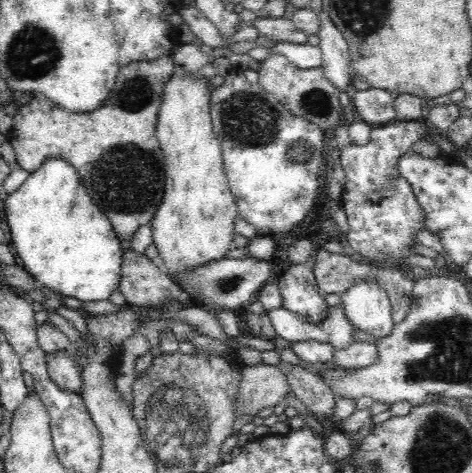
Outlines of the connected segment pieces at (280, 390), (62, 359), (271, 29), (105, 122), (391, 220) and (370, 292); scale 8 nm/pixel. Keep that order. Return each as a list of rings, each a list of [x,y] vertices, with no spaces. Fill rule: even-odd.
[[[282,363],[258,366],[244,366],[238,394],[236,394],[236,413],[238,418],[243,414],[256,415],[267,406],[276,406],[291,392]]]
[[[67,352],[47,353],[45,366],[52,382],[68,392],[79,392],[81,380],[77,374],[76,366],[73,364],[72,358],[69,358]]]
[[[259,15],[255,20],[254,25],[263,38],[271,39],[277,43],[308,43],[308,35],[305,32],[302,32],[292,22],[292,19],[286,19],[284,17],[266,18]]]
[[[170,53],[158,56],[154,60],[123,66],[115,79],[116,84],[108,100],[92,112],[65,111],[56,108],[56,104],[52,104],[46,96],[34,94],[30,102],[16,109],[13,125],[7,134],[15,150],[18,166],[32,173],[47,159],[62,158],[68,161],[77,170],[96,206],[111,221],[119,238],[122,241],[131,241],[142,226],[152,221],[165,194],[164,156],[158,139],[154,136],[165,86],[177,67]]]
[[[398,121],[385,125],[374,126],[370,132],[370,140],[364,146],[358,146],[354,143],[344,146],[340,152],[340,166],[346,173],[346,184],[344,184],[344,192],[342,192],[342,209],[346,213],[349,223],[350,233],[348,233],[348,243],[350,253],[360,256],[361,260],[391,264],[401,264],[403,258],[413,255],[412,250],[417,243],[417,235],[424,231],[424,213],[417,203],[416,196],[413,195],[413,189],[409,187],[400,175],[397,174],[397,161],[400,160],[405,152],[412,148],[412,144],[416,144],[418,140],[422,140],[422,136],[429,136],[427,141],[434,144],[432,140],[438,138],[438,133],[424,122],[418,121]],[[377,192],[382,197],[379,202],[372,202],[370,195]]]
[[[360,282],[341,294],[345,317],[355,330],[384,339],[394,329],[391,300],[374,282]]]

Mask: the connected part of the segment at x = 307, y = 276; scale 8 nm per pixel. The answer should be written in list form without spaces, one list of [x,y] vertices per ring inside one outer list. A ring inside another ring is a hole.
[[[310,263],[290,264],[290,268],[277,281],[285,310],[294,312],[305,322],[315,324],[325,320],[329,307],[320,295],[312,268]]]

